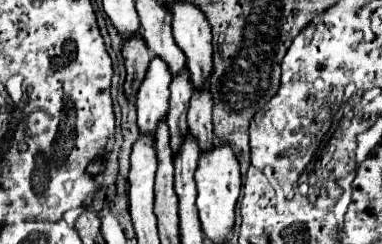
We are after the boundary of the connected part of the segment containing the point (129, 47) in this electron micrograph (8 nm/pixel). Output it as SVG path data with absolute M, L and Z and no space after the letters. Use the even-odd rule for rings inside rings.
M138 31L138 37L130 37L130 41L122 43L122 55L124 55L124 65L126 65L126 83L124 91L130 101L134 101L136 91L144 79L146 67L150 63L152 53L146 49L146 43Z

